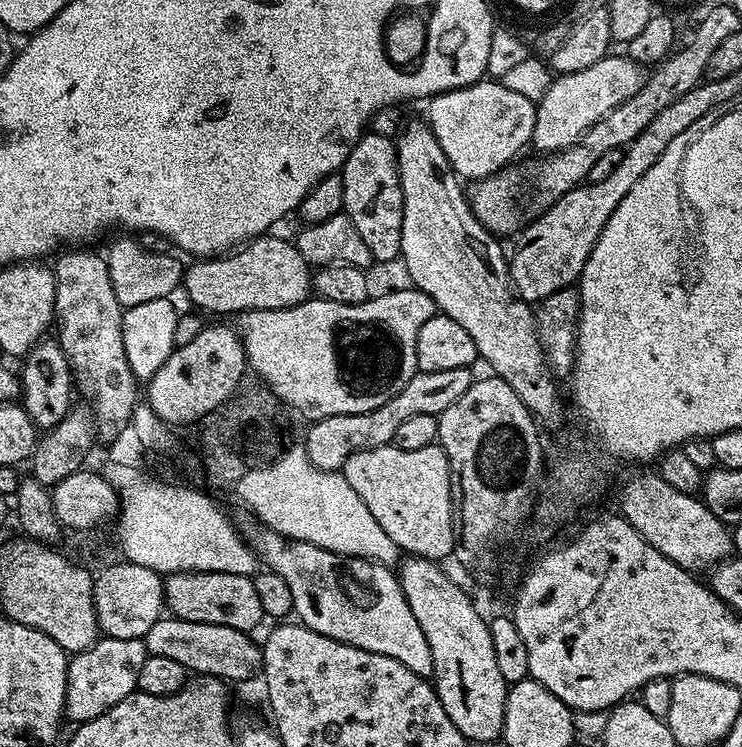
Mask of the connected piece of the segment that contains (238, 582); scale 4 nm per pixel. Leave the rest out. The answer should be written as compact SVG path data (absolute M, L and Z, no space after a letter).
M174 572L164 581L167 611L186 622L210 622L234 626L234 630L251 633L265 619L262 601L254 591L252 576L221 572Z

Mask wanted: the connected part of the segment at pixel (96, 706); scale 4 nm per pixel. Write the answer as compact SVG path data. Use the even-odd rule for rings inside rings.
M109 636L97 639L91 648L75 653L68 661L65 717L69 721L76 720L77 725L82 725L88 720L98 718L98 714L106 714L110 706L118 706L122 698L137 691L138 674L147 657L148 651L143 640Z

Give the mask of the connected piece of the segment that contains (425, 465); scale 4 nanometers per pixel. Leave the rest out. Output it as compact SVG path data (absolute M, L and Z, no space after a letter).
M439 443L422 450L398 450L383 444L374 450L358 450L346 458L342 469L350 490L366 502L378 526L394 538L401 553L412 558L444 562L458 548L452 511L450 466Z

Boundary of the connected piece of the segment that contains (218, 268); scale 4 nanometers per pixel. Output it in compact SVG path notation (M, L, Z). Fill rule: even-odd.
M265 234L237 247L231 254L200 258L187 265L182 281L185 292L197 309L239 314L250 310L289 308L309 299L312 292L310 265L298 254L291 239Z

